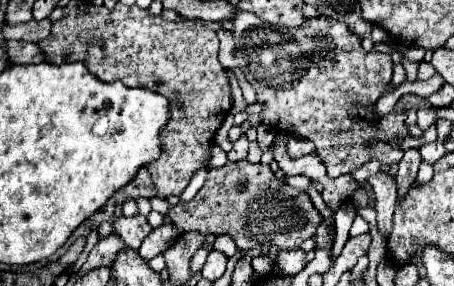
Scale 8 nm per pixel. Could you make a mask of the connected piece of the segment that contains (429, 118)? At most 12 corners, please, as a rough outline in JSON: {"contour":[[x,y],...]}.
{"contour":[[429,101],[417,111],[417,125],[425,131],[437,121]]}

